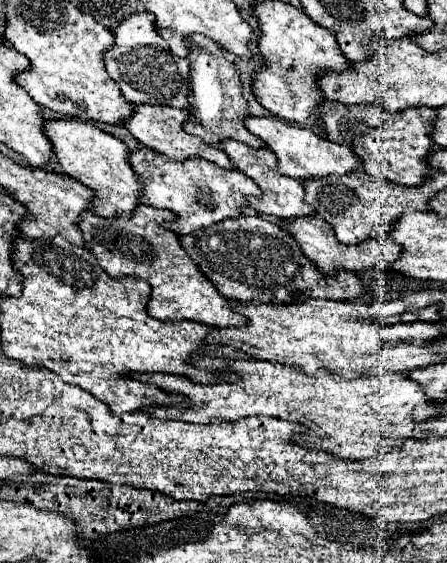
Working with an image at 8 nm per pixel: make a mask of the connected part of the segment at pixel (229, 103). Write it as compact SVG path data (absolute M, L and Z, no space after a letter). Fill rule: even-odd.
M191 34L189 40L189 46L191 46L191 54L189 54L189 60L191 60L191 120L185 124L185 132L201 138L203 142L211 144L211 146L219 146L219 142L223 142L225 138L231 138L231 140L239 140L251 148L267 148L265 142L261 142L255 134L251 134L245 126L243 126L243 120L251 116L249 112L249 106L243 98L243 82L239 80L239 72L235 70L235 64L231 62L231 58L223 52L223 48L213 42L211 38L203 36L203 34Z

